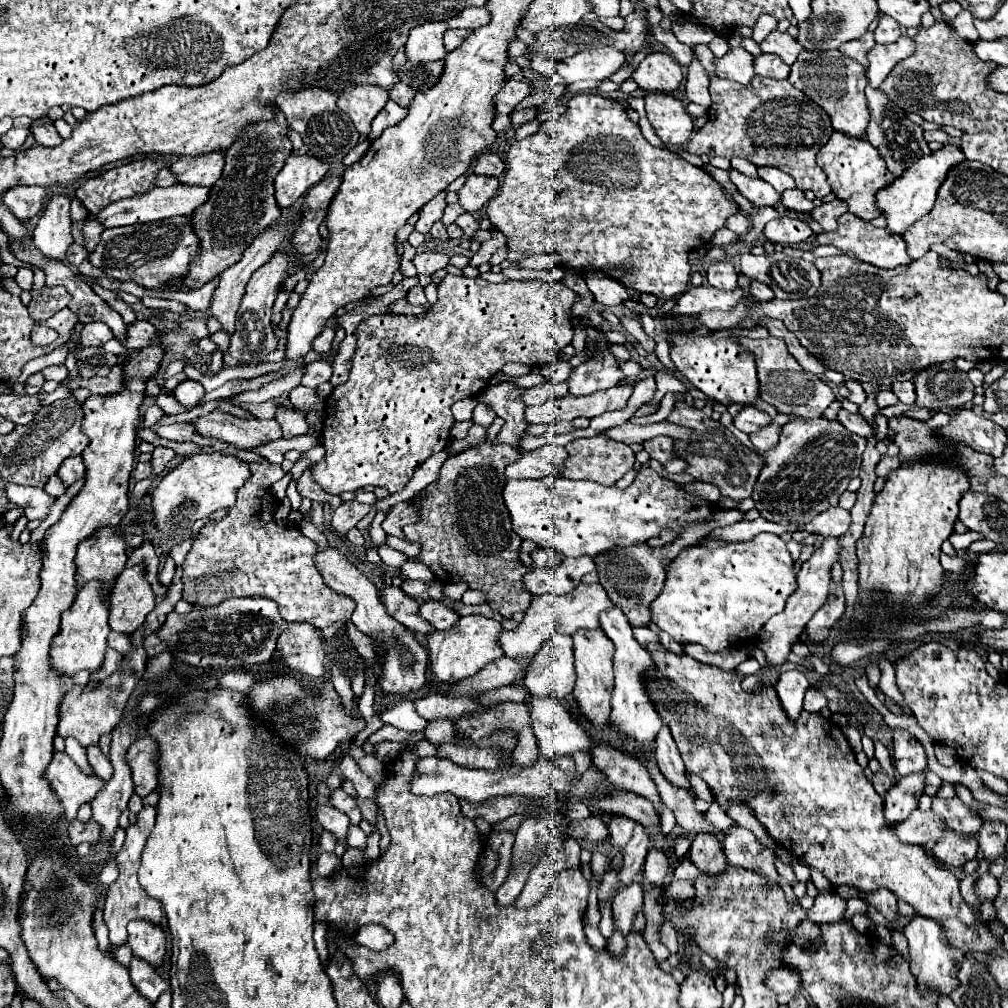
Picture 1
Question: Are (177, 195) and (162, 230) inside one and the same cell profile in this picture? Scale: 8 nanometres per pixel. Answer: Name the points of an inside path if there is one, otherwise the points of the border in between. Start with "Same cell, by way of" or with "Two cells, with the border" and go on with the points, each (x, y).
Two cells, with the border (105, 229), (189, 216)

